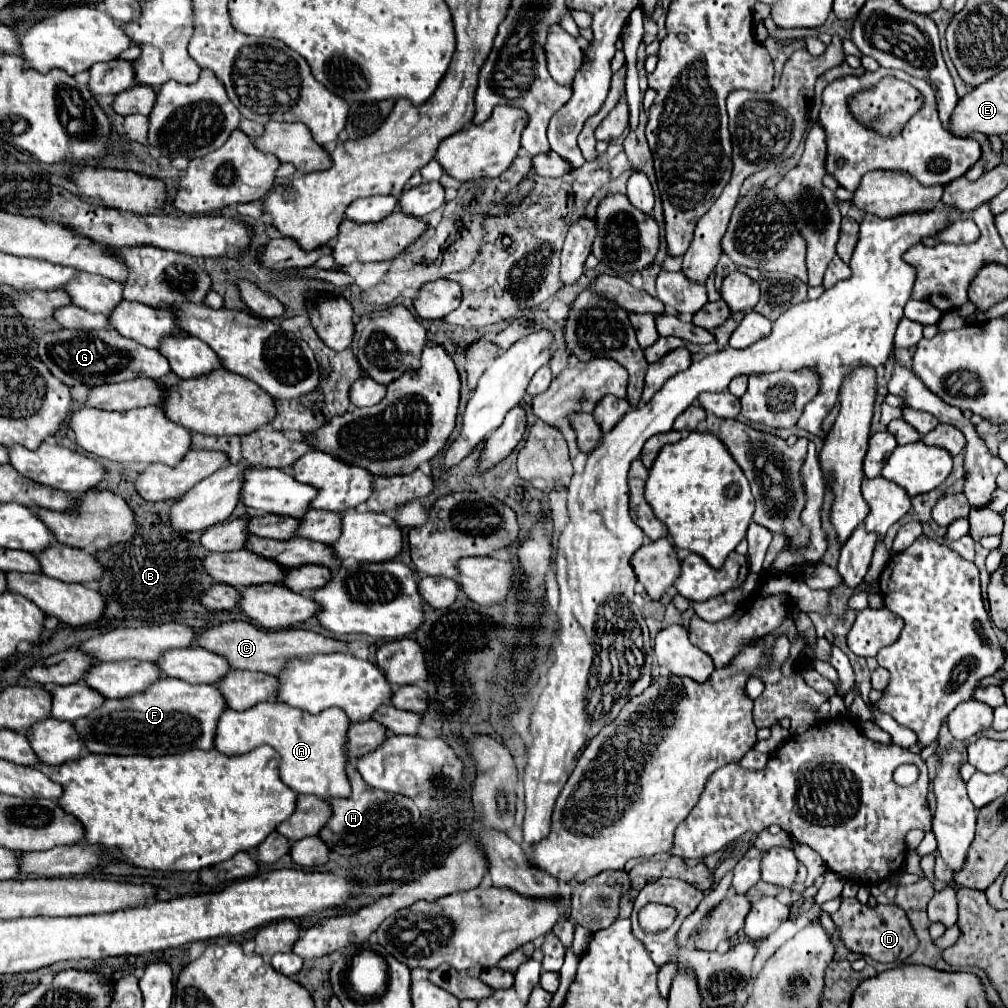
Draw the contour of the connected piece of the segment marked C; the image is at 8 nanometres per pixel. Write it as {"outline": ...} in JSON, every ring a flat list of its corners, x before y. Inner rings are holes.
{"outline":[[224,622,218,626,206,626,198,632,196,644,204,650,210,650,230,664,236,670,252,670,276,676,282,670,282,664,288,658,306,656,306,654,324,654,324,652,348,652,348,644,332,638,324,638,310,630,286,628,286,630,260,630,248,622]]}

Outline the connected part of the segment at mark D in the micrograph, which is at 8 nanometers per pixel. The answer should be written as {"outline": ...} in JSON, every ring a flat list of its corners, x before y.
{"outline":[[856,898,852,900,842,900,838,912,830,914,834,924,838,926,840,940,844,946,862,956,870,956,876,962,896,962,908,958,916,948,918,948,918,938,904,914,898,906,882,906,878,904,876,908,868,908,866,904,860,904]]}

